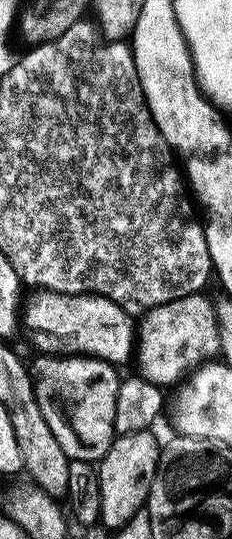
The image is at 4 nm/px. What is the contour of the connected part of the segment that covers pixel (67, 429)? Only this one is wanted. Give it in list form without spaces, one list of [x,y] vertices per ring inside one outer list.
[[[40,355],[37,358],[36,362],[31,362],[30,369],[34,374],[38,407],[42,407],[42,419],[50,427],[54,439],[58,439],[58,447],[62,447],[64,454],[73,462],[99,462],[100,458],[108,454],[117,436],[114,411],[122,380],[121,374],[116,374],[117,366],[87,355]]]

